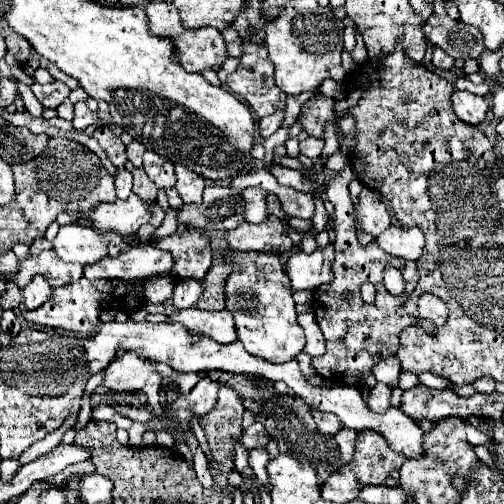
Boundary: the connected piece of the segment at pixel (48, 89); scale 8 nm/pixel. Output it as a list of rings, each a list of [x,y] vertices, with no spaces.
[[[58,80],[50,84],[32,84],[32,92],[44,108],[58,108],[70,94],[70,88]]]

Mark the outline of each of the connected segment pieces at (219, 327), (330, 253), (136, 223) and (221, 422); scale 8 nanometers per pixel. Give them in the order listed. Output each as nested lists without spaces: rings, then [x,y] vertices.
[[[192,306],[186,310],[174,312],[172,318],[178,320],[194,336],[208,336],[220,344],[230,344],[232,340],[236,340],[234,316],[228,310],[208,312]]]
[[[334,246],[316,248],[312,254],[302,250],[294,250],[286,262],[286,274],[292,282],[294,290],[314,290],[320,284],[332,282],[332,262],[334,262]]]
[[[130,194],[126,200],[116,200],[116,202],[96,206],[96,210],[88,216],[62,212],[56,220],[60,226],[64,226],[64,224],[74,224],[78,218],[90,218],[92,226],[98,230],[136,234],[138,228],[152,218],[152,204],[144,204],[136,194]]]
[[[222,384],[216,406],[212,408],[212,412],[200,418],[200,426],[204,428],[208,446],[214,454],[210,470],[220,486],[228,484],[226,474],[234,470],[232,450],[240,442],[242,414],[244,414],[242,398],[232,386]]]

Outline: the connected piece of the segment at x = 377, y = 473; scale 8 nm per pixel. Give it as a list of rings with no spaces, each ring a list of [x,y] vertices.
[[[364,430],[358,436],[354,458],[344,466],[344,470],[340,474],[330,476],[328,482],[322,486],[322,498],[330,500],[330,502],[350,502],[350,500],[358,498],[360,488],[364,488],[368,484],[384,484],[384,480],[390,476],[390,472],[398,470],[404,460],[406,460],[406,456],[400,456],[400,452],[392,452],[392,448],[388,448],[388,442],[382,436],[378,436],[372,430]]]

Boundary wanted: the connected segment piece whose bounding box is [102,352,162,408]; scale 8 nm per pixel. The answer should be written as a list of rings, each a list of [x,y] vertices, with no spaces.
[[[124,352],[122,358],[116,358],[102,380],[102,386],[106,390],[114,392],[144,392],[148,398],[148,404],[154,408],[154,402],[158,404],[158,392],[160,392],[160,380],[162,376],[154,368],[156,364],[152,360],[144,360],[136,356],[136,352]]]

